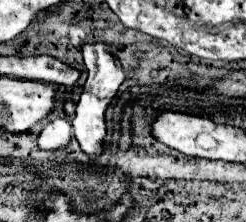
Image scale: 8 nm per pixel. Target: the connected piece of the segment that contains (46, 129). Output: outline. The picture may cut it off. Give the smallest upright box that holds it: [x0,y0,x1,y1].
[37,118,73,150]

